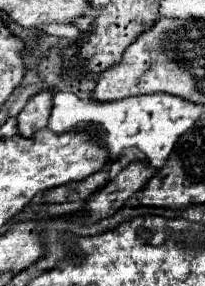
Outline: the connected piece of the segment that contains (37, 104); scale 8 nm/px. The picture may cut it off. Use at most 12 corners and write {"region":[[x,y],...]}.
{"region":[[51,93],[35,95],[17,115],[23,137],[47,127]]}

